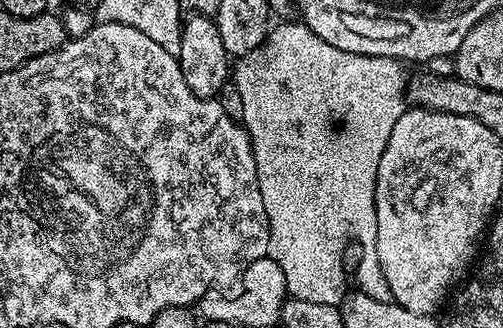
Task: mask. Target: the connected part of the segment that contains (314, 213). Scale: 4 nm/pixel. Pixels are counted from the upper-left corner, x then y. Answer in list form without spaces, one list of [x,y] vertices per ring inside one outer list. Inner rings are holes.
[[[289,19],[284,23],[277,23],[269,30],[269,36],[264,43],[247,56],[236,62],[231,73],[232,88],[237,90],[243,103],[243,111],[240,120],[249,132],[249,138],[253,144],[255,155],[255,167],[259,179],[259,191],[263,195],[263,207],[267,211],[267,219],[273,217],[273,221],[285,221],[285,213],[303,213],[303,271],[301,271],[301,283],[299,289],[292,289],[288,296],[292,299],[303,299],[303,303],[327,303],[340,306],[345,297],[349,279],[345,277],[345,253],[347,247],[358,241],[364,248],[368,243],[378,241],[378,223],[375,213],[377,186],[377,168],[379,159],[387,147],[387,139],[391,139],[391,127],[399,123],[399,115],[403,115],[407,108],[407,73],[404,73],[402,64],[391,57],[368,57],[367,55],[355,55],[347,51],[339,51],[339,47],[331,47],[331,43],[325,43],[319,39],[319,35],[312,33],[308,27],[302,25],[300,20]]]

